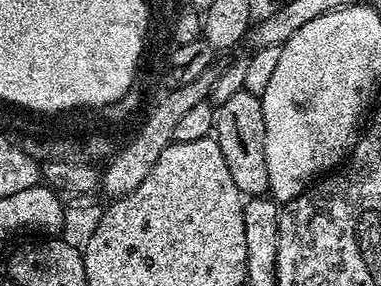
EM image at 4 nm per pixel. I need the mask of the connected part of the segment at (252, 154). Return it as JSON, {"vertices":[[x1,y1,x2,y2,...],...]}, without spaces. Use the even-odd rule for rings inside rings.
{"vertices":[[244,89,220,102,215,110,215,137,227,168,230,169,231,180,234,180,242,195,248,197,264,195,269,188,269,173,265,154,263,104,260,97]]}

